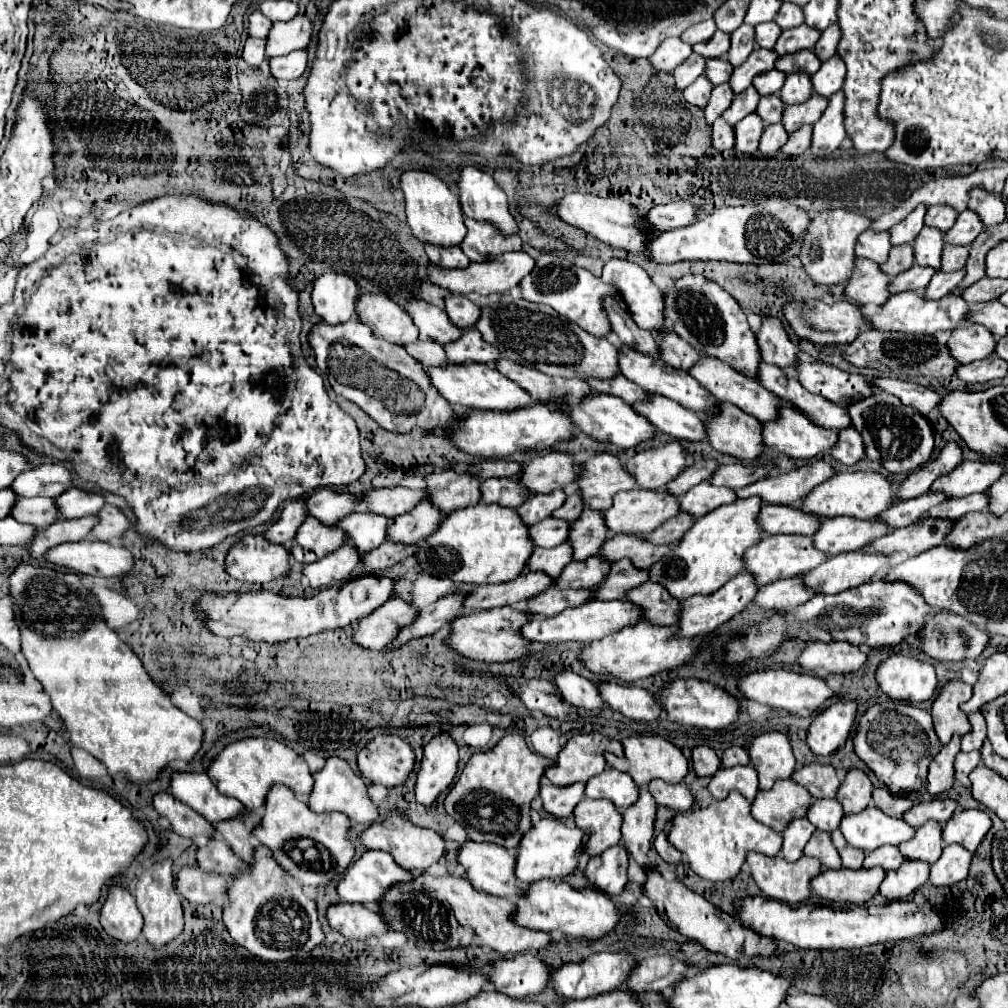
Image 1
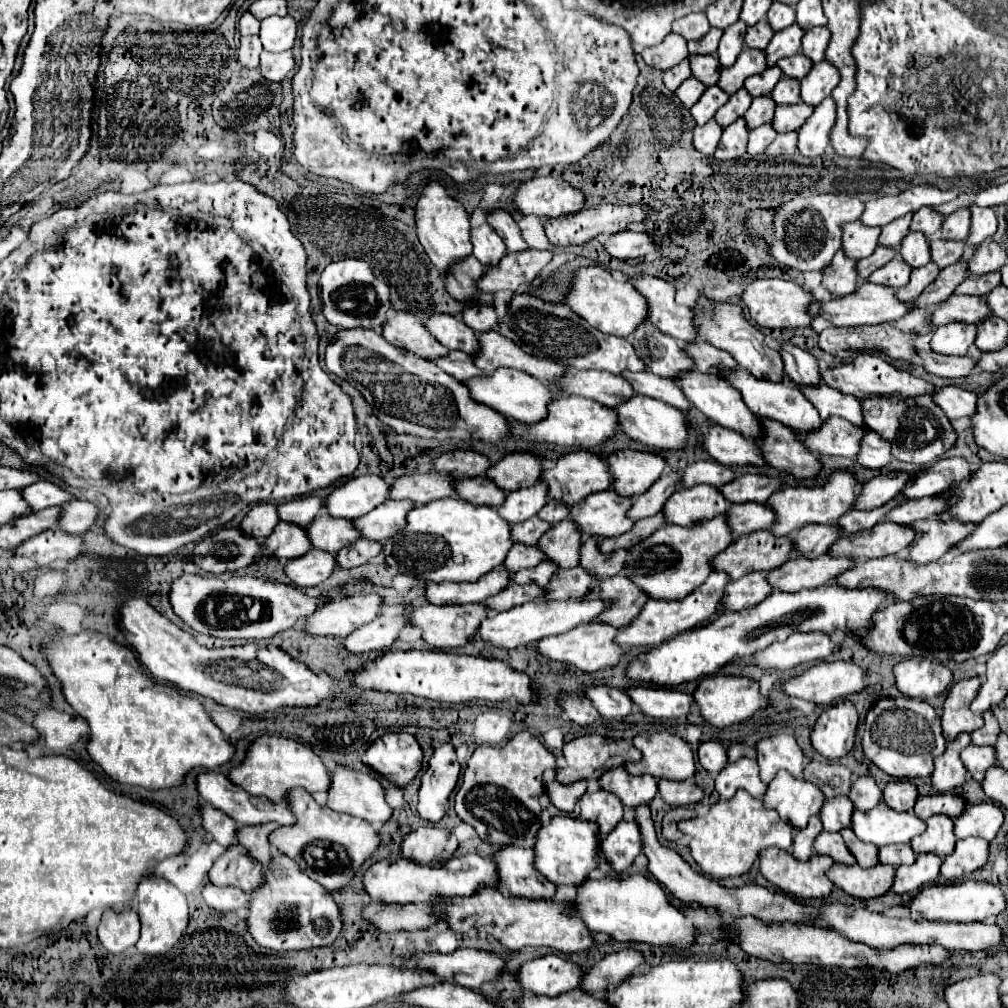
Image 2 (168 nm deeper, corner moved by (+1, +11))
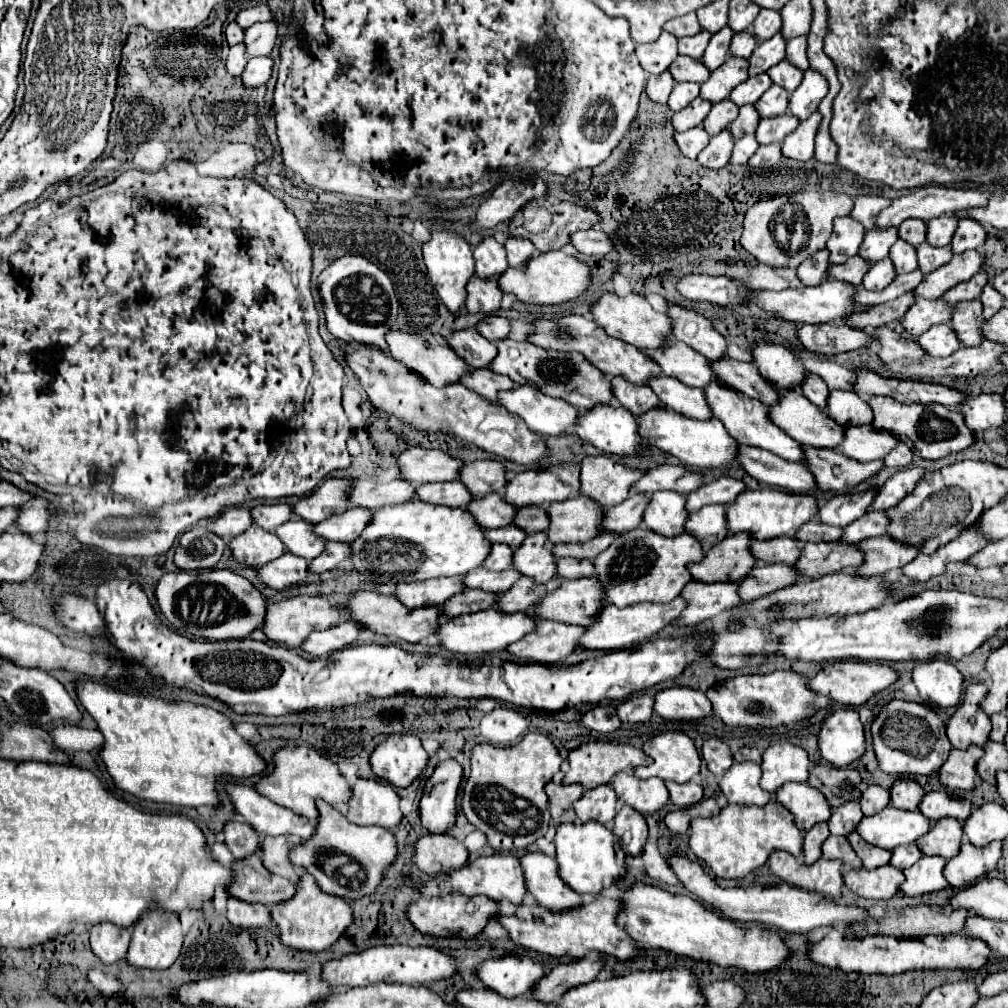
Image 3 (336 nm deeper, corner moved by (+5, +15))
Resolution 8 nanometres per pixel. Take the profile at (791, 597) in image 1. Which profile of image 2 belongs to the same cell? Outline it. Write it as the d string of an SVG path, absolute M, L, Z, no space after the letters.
M752 572L740 580L726 584L726 596L722 596L722 608L728 612L738 612L750 606L756 606L772 592L766 582L766 572Z

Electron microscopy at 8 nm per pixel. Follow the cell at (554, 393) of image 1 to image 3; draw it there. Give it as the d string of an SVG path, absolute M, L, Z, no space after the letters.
M620 376L612 378L612 394L618 400L618 404L624 406L626 410L630 410L634 416L660 406L658 396L654 396L654 392L650 392L648 386L630 384L630 382L622 380Z

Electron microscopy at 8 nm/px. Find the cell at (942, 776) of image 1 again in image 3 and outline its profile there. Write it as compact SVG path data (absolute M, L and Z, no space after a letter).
M970 744L966 750L952 748L948 760L938 770L940 784L950 790L970 790L974 788L974 760L982 756L982 748Z

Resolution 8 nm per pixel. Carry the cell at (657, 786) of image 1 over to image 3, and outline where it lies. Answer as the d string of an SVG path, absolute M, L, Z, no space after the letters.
M690 780L686 784L676 784L676 782L666 782L666 788L670 792L670 802L674 806L686 808L692 804L698 804L702 800L702 786L698 780Z

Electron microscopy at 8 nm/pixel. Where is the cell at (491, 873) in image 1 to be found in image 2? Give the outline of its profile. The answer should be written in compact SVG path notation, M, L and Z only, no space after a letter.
M508 846L494 856L494 862L498 866L502 890L530 900L554 898L556 886L534 868L534 848Z

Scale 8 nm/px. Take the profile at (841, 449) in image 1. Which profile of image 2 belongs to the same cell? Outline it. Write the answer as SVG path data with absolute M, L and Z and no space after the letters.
M868 432L862 440L862 450L858 462L866 468L886 468L894 458L890 452L892 444L878 436L876 432Z

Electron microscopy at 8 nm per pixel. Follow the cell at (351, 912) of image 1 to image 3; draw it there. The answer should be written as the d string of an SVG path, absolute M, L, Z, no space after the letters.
M434 896L434 898L420 898L410 902L406 910L406 918L418 928L422 934L432 936L460 936L460 938L474 938L482 932L482 928L498 914L498 904L486 896Z

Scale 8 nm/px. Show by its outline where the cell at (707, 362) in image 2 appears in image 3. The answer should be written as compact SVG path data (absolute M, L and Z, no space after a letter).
M724 356L720 360L710 362L710 370L720 378L720 382L728 384L738 392L744 392L754 400L760 400L762 404L772 406L778 400L774 386L762 380L758 370L750 362L738 362L734 358Z

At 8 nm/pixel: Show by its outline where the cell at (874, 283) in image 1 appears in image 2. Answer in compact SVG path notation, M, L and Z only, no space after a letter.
M838 250L832 262L822 272L822 286L834 296L852 294L858 288L856 260L846 258L844 252Z

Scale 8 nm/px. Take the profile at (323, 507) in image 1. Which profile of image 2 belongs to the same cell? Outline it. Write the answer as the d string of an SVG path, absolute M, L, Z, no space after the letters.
M308 494L308 496L294 498L290 502L284 502L276 510L278 510L278 518L282 522L298 524L298 526L306 528L314 520L314 516L324 510L322 506L324 506L324 500L322 498L318 498L314 494Z

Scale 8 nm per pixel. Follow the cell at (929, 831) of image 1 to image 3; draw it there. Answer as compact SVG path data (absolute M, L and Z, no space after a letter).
M942 818L932 822L930 830L924 836L920 836L916 846L920 848L922 854L942 856L950 860L958 854L960 838L962 838L962 824L954 818Z

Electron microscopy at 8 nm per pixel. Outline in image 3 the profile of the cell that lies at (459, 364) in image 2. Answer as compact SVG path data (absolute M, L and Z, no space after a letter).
M474 368L468 376L462 376L460 382L466 388L470 388L470 390L482 394L482 396L486 396L490 402L496 402L498 390L506 390L506 388L514 386L514 382L510 378L498 376L498 374L490 372L490 370L486 370L486 368Z

